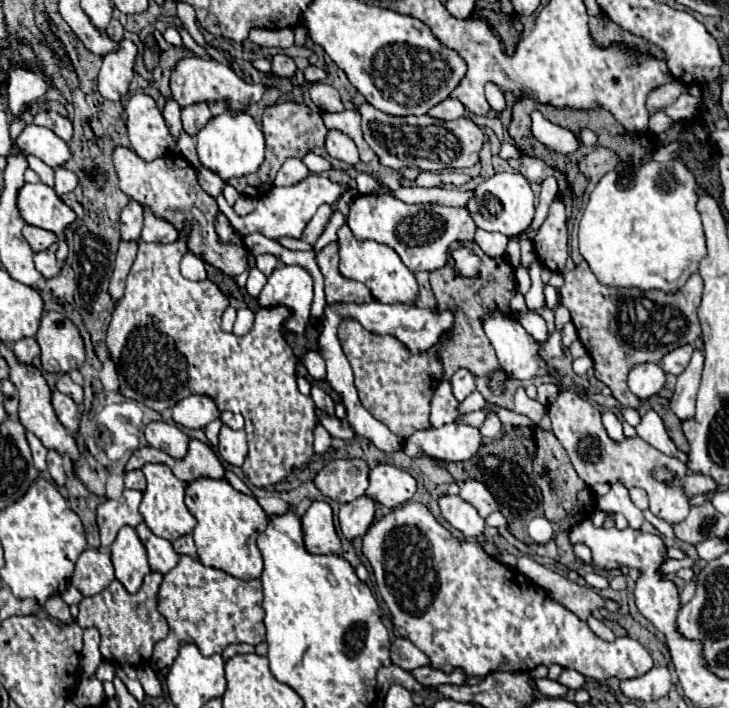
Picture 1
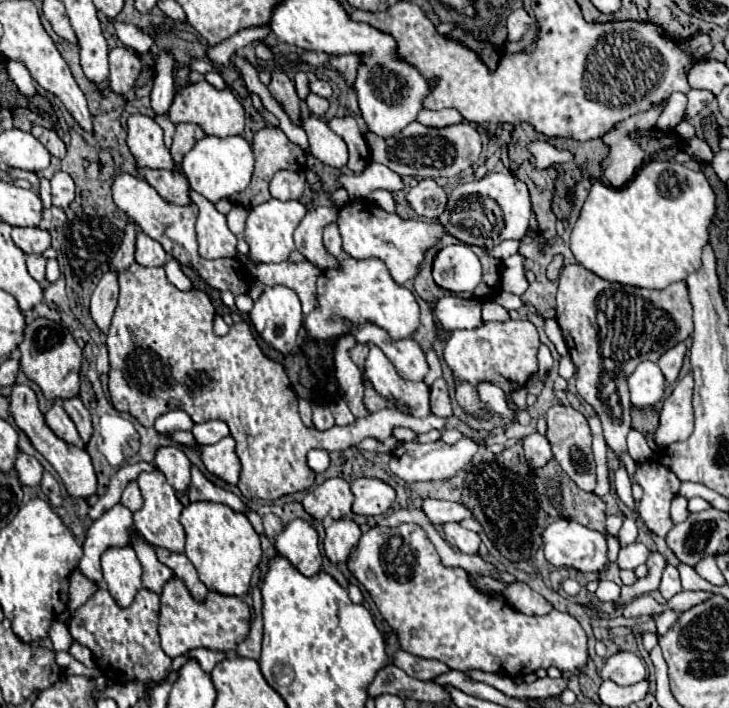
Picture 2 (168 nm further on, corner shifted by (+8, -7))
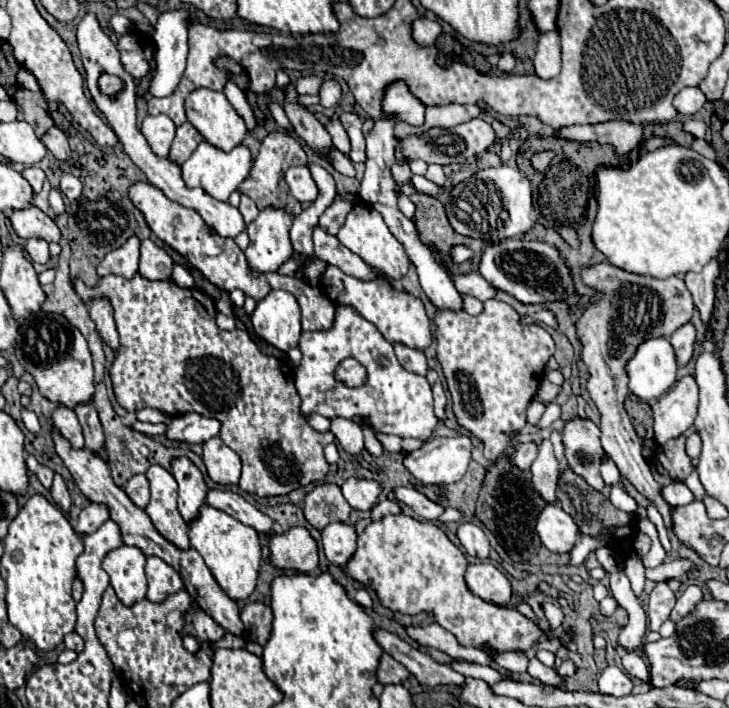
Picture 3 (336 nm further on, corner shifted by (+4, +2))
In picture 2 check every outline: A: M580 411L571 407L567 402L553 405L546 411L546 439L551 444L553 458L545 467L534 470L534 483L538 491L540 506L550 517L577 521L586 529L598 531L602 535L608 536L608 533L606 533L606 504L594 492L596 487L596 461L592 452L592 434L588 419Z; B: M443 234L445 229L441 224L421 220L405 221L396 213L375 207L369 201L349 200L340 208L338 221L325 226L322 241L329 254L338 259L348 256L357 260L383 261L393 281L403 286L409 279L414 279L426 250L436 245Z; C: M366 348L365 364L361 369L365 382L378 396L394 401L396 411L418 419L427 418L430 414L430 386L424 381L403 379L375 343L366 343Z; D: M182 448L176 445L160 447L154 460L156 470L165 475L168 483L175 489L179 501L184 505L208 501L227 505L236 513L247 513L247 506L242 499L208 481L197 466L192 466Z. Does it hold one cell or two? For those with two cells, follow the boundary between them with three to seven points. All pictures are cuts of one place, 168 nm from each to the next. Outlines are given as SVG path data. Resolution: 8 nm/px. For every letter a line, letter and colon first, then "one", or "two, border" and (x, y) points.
A: two, border (553, 457), (560, 468), (580, 488), (593, 492)
B: two, border (337, 222), (341, 237), (341, 247), (345, 255)
C: one
D: two, border (192, 466), (191, 480), (186, 493), (189, 501)

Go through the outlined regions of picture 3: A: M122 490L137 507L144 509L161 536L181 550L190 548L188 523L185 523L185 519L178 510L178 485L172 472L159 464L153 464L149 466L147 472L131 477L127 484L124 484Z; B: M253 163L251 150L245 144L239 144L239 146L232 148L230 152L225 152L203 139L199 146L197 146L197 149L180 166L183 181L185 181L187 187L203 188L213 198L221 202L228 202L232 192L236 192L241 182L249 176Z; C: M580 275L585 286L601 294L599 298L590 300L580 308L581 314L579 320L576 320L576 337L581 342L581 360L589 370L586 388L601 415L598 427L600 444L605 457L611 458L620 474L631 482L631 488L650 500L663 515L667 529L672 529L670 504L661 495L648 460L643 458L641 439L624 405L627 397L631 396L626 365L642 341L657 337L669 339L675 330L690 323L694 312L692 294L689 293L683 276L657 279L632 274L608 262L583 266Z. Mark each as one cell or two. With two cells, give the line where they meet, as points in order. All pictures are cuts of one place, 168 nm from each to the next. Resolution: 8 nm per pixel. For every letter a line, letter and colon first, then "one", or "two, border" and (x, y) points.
A: two, border (144, 473), (149, 485), (149, 500), (144, 509)
B: one
C: one

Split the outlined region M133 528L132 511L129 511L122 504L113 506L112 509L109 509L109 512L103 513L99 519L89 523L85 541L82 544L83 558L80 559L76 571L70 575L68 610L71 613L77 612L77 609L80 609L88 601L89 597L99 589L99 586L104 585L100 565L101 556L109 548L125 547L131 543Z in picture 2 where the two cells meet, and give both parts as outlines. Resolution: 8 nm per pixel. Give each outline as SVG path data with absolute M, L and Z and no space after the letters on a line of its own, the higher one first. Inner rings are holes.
M118 504L89 523L82 544L83 558L76 570L97 586L104 585L101 556L109 548L125 547L131 543L133 515L124 505Z
M76 570L70 575L68 610L71 613L77 612L97 589L99 586L86 580L86 577Z

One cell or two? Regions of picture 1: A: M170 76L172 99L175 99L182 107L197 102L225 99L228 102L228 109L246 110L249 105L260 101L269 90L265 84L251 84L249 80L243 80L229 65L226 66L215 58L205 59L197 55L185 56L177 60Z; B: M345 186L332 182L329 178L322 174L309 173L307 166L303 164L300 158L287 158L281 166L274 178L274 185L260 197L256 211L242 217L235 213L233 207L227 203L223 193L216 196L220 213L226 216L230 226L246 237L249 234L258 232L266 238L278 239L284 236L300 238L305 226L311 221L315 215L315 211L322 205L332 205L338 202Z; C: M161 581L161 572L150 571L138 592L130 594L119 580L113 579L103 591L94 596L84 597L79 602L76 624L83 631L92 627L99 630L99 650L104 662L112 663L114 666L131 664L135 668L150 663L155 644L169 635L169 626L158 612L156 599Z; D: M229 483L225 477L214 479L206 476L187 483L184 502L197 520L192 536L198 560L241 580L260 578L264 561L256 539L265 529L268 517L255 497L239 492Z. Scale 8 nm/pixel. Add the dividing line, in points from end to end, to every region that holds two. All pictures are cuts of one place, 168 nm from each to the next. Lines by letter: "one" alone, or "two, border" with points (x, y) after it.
A: one
B: two, border (309, 175), (291, 185), (274, 185)
C: one
D: one

